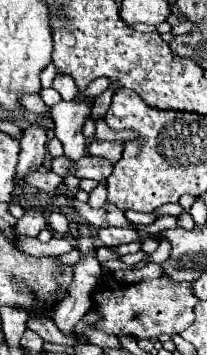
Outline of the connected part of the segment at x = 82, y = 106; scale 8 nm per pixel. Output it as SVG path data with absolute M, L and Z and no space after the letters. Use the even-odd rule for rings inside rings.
M85 96L81 100L69 100L69 102L61 100L51 108L51 116L55 122L55 136L63 142L65 156L71 160L79 160L87 150L81 128L91 118L93 104L95 98Z

